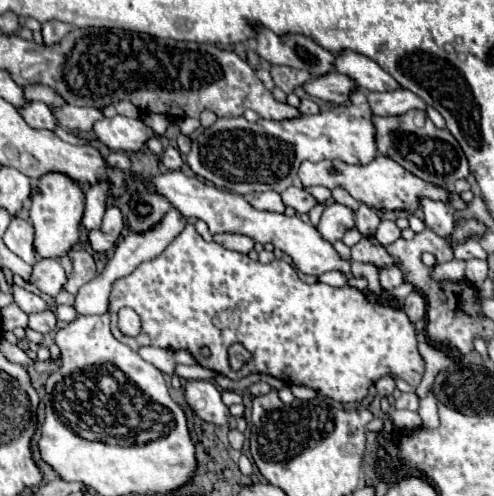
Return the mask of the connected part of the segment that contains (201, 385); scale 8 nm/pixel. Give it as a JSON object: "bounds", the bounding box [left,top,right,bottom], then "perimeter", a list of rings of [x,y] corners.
{"bounds":[184,380,230,426],"perimeter":[[[188,380],[184,386],[184,398],[194,414],[214,426],[224,426],[230,420],[230,412],[220,398],[220,390],[208,380]]]}

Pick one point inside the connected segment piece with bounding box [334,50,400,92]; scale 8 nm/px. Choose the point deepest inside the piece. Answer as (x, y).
(367, 74)

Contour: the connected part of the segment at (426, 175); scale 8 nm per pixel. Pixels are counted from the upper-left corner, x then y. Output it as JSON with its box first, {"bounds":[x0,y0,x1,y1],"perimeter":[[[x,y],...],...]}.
{"bounds":[372,110,470,186],"perimeter":[[[410,110],[402,116],[376,116],[376,114],[372,114],[378,154],[392,158],[404,170],[412,172],[414,176],[418,176],[426,182],[452,186],[456,180],[466,178],[470,174],[468,160],[466,160],[460,144],[456,142],[456,138],[448,130],[436,128],[430,122],[430,118],[424,118],[424,122],[416,122],[416,114],[418,114],[418,110]]]}

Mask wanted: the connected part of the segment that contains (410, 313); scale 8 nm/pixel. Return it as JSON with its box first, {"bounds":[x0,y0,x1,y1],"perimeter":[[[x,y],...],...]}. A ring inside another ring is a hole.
{"bounds":[402,292,426,324],"perimeter":[[[412,292],[412,294],[404,300],[402,310],[404,310],[406,316],[410,318],[410,322],[416,324],[418,320],[422,320],[422,318],[426,316],[426,300],[424,300],[418,292]]]}

